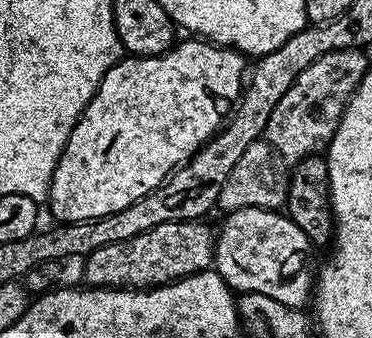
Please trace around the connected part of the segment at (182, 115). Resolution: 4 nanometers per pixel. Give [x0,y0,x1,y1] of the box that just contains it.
[48,40,248,224]

